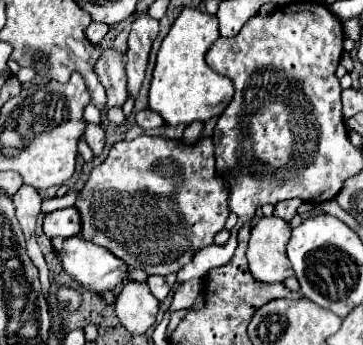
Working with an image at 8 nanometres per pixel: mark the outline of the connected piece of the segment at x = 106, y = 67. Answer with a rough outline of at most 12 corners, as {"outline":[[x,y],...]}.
{"outline":[[101,51],[93,69],[107,91],[107,107],[127,99],[125,55]]}

